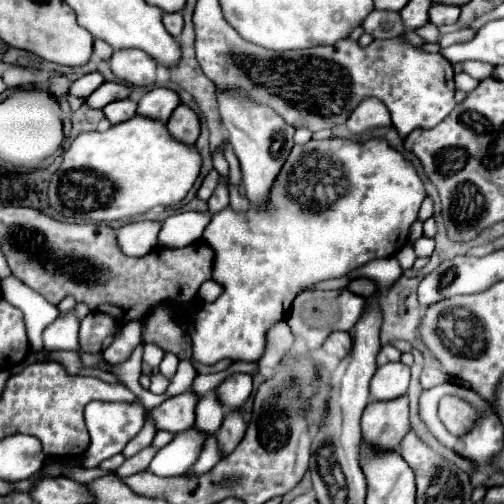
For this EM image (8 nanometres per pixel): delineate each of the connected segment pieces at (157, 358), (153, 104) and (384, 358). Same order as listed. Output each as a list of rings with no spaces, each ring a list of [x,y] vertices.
[[[145,343],[143,347],[143,362],[148,362],[152,368],[158,368],[158,364],[164,358],[164,350],[158,344]]]
[[[152,88],[142,94],[138,102],[138,114],[166,122],[178,104],[180,104],[180,96],[174,90]]]
[[[394,346],[382,348],[380,354],[378,354],[378,366],[388,364],[388,362],[398,362],[398,360],[400,360],[400,352],[398,352]]]

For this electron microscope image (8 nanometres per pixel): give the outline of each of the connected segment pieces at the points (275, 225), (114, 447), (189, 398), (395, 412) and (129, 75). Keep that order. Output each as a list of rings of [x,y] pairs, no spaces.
[[[326,138],[296,144],[268,192],[264,210],[250,208],[248,212],[234,212],[232,208],[224,208],[212,216],[202,234],[202,240],[214,252],[212,280],[218,282],[224,292],[212,304],[200,304],[200,312],[190,314],[188,318],[194,358],[208,366],[214,366],[220,360],[258,362],[266,350],[268,330],[286,318],[290,302],[300,292],[322,280],[340,278],[370,260],[388,258],[398,248],[404,248],[424,196],[426,190],[414,164],[384,138],[372,138],[368,142]]]
[[[134,400],[130,404],[122,402],[90,402],[86,406],[86,426],[90,432],[90,448],[86,450],[82,458],[84,468],[96,468],[102,460],[112,458],[114,454],[120,454],[124,446],[142,430],[146,422],[146,410],[140,400]]]
[[[184,392],[180,396],[172,396],[166,402],[162,402],[158,408],[152,410],[152,418],[158,426],[158,430],[168,432],[182,432],[186,428],[192,428],[194,424],[194,410],[200,396],[194,392]]]
[[[408,396],[384,404],[370,402],[366,406],[362,416],[362,440],[370,448],[398,452],[408,432]]]
[[[116,50],[110,58],[110,68],[118,80],[132,86],[150,86],[156,80],[156,60],[144,50]]]

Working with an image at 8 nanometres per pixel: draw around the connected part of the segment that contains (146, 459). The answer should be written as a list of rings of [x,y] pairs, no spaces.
[[[148,446],[148,448],[144,448],[144,450],[140,450],[136,456],[126,458],[126,462],[116,470],[116,474],[124,478],[124,476],[136,474],[136,472],[140,472],[140,470],[146,470],[148,464],[150,464],[150,460],[152,460],[152,456],[154,456],[156,452],[158,452],[156,446]]]

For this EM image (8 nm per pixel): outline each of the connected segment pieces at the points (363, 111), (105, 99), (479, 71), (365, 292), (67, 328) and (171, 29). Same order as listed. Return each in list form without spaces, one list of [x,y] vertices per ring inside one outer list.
[[[364,98],[348,116],[346,126],[350,128],[352,134],[360,134],[372,128],[382,128],[390,126],[390,112],[384,108],[384,104],[376,98]]]
[[[104,82],[100,86],[100,90],[92,92],[92,96],[86,98],[88,106],[92,108],[104,108],[106,104],[114,102],[114,100],[120,100],[120,98],[128,98],[130,96],[130,86],[122,84],[122,82]]]
[[[464,62],[464,72],[476,80],[484,80],[484,78],[492,76],[494,68],[492,68],[492,64],[484,64],[484,62]]]
[[[354,278],[354,280],[350,282],[348,290],[354,292],[354,294],[358,294],[358,296],[370,298],[370,296],[378,290],[378,286],[376,286],[376,282],[372,282],[372,280],[368,280],[368,278]]]
[[[74,310],[58,314],[58,318],[44,330],[46,350],[78,350],[78,326],[80,320]]]
[[[172,12],[172,14],[164,14],[162,16],[162,22],[164,22],[164,28],[168,30],[170,36],[178,38],[180,32],[182,32],[182,26],[184,26],[184,20],[182,20],[182,14],[180,12]]]

